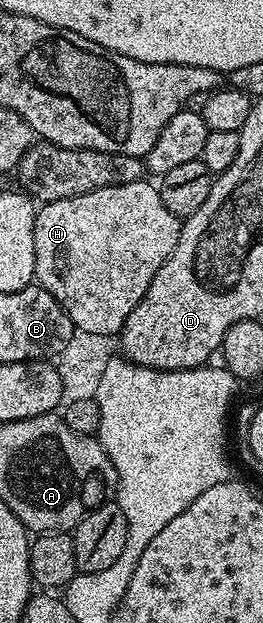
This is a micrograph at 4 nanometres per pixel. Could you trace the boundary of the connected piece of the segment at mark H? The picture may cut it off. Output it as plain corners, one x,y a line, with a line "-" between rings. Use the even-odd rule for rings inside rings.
145,179
134,183
122,183
122,187
102,187
98,191
90,191
86,195
74,195
70,199
50,201
37,208
34,219
34,271
36,272
34,281
46,291
50,291
50,295
54,295
54,299
66,311
66,315
77,330
115,338
119,334
120,328
126,323
130,311
134,311
134,307
138,307
142,295
146,295
146,287
150,287
150,279
154,279
154,275
158,275
158,267
162,267
162,263
166,263
166,259
178,243
181,218
175,217
166,208
166,203
162,203
160,198
159,188
153,182
151,185
150,181

